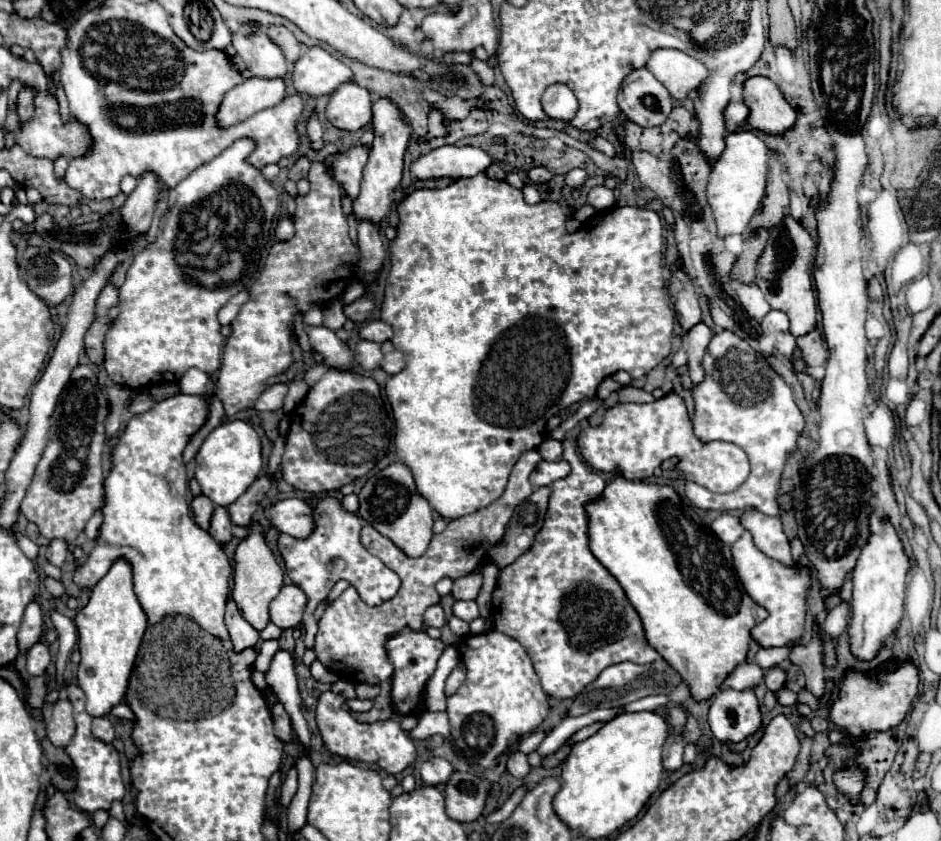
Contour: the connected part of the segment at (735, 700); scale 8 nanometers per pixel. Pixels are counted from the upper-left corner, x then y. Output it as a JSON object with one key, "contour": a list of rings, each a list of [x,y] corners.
{"contour":[[[755,689],[717,691],[709,707],[707,723],[713,737],[721,743],[739,743],[755,735],[763,725]]]}

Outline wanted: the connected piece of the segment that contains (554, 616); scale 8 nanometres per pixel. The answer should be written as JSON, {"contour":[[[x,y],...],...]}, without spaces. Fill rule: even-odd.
{"contour":[[[569,439],[563,441],[563,447],[563,459],[569,461],[571,473],[551,485],[553,493],[549,499],[547,519],[537,535],[537,541],[525,555],[511,563],[511,567],[505,567],[501,571],[491,599],[491,617],[495,629],[517,639],[525,647],[535,665],[535,673],[541,681],[543,691],[557,699],[579,695],[609,665],[617,665],[623,661],[651,663],[659,657],[657,651],[647,643],[643,623],[635,607],[629,603],[619,581],[605,567],[601,567],[601,563],[589,551],[587,515],[583,505],[601,495],[605,481],[597,473],[587,469]]]}

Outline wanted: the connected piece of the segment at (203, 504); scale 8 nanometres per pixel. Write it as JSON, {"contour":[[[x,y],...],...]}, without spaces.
{"contour":[[[201,495],[201,497],[195,497],[195,499],[193,499],[191,507],[193,507],[193,513],[195,513],[195,523],[197,523],[201,529],[207,531],[209,525],[211,525],[211,515],[213,515],[215,505],[211,503],[211,499],[207,499],[205,495]]]}

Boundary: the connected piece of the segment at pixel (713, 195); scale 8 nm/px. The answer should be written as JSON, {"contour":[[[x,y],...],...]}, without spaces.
{"contour":[[[735,131],[727,135],[725,151],[711,165],[711,175],[707,183],[707,203],[713,211],[719,237],[747,231],[747,225],[765,195],[767,163],[769,149],[753,131]]]}

